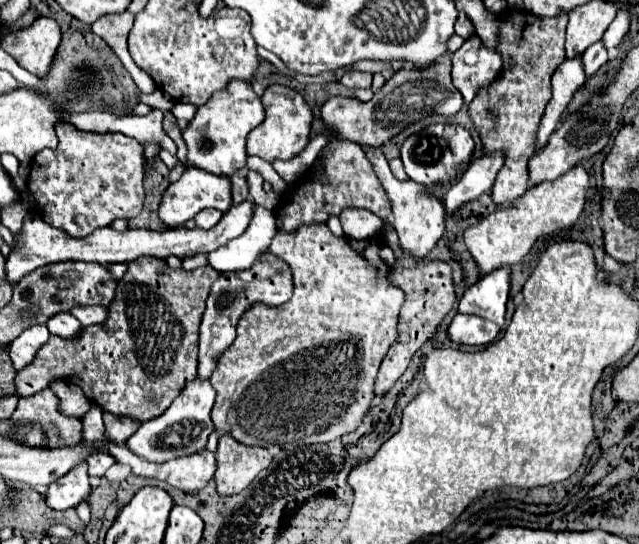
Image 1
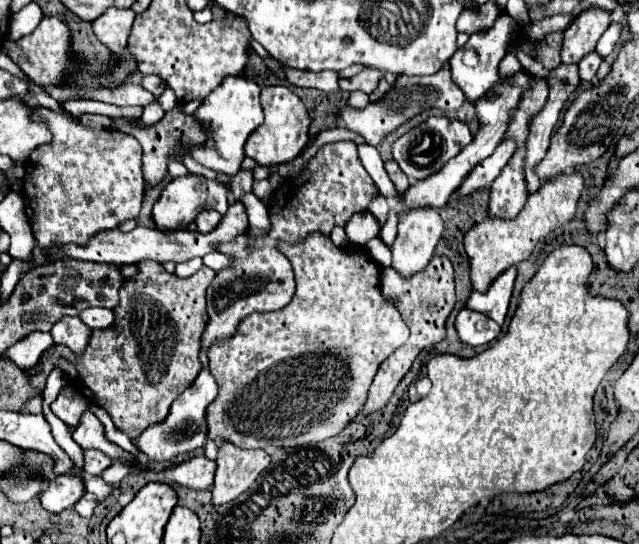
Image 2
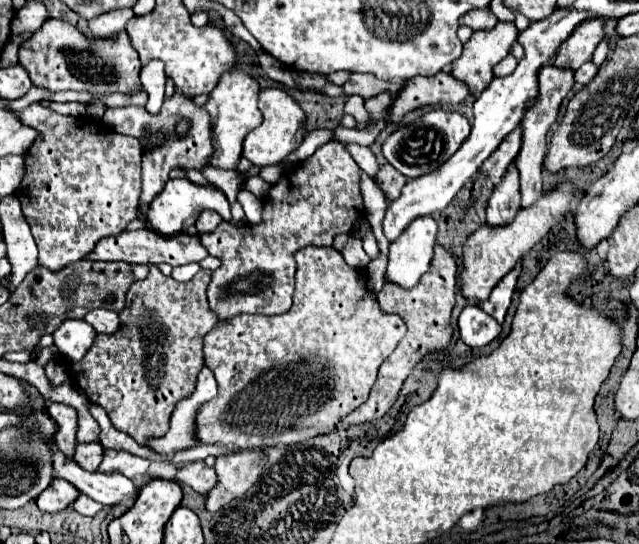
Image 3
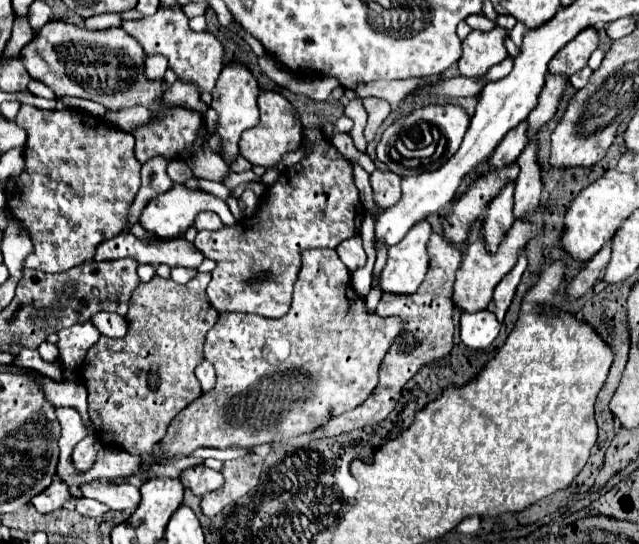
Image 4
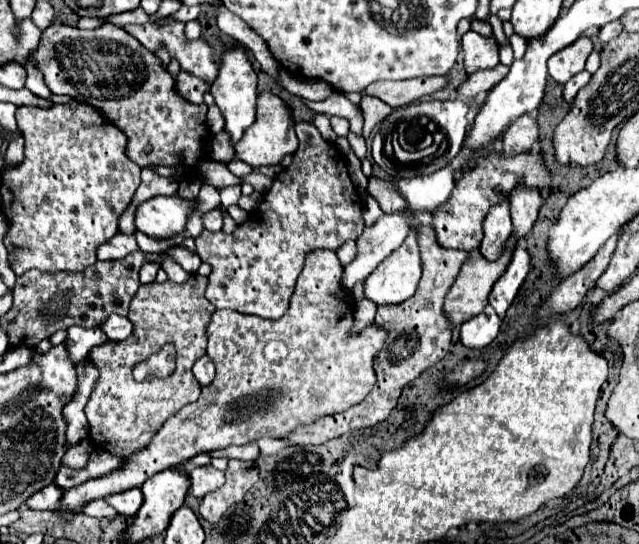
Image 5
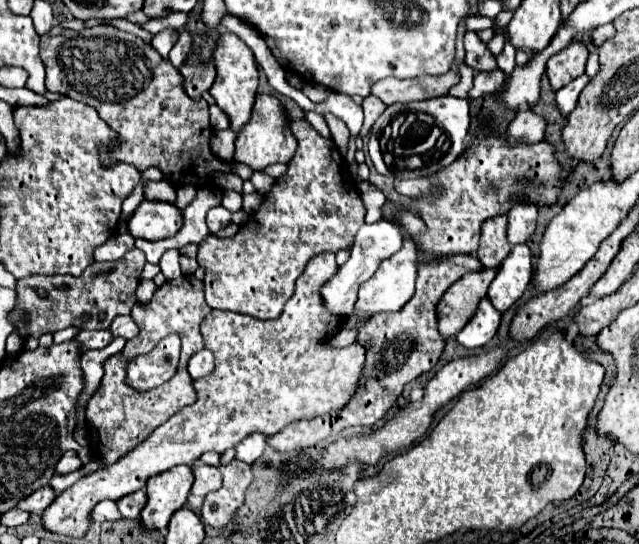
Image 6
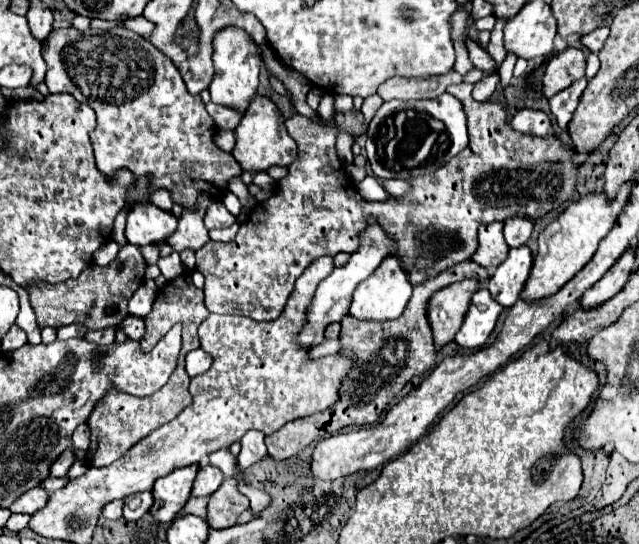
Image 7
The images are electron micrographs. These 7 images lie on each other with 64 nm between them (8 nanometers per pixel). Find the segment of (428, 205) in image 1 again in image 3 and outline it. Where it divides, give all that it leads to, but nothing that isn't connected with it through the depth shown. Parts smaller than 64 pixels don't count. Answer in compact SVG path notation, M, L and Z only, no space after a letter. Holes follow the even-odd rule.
M344 144L344 148L350 152L350 156L354 158L354 162L370 176L370 178L374 178L376 176L376 172L378 172L378 162L376 162L376 158L374 158L374 154L370 152L370 148L368 146L360 146L360 144ZM430 216L416 218L400 238L390 244L390 260L386 280L402 288L412 288L422 274L428 272L432 260L432 246L436 242L438 224Z

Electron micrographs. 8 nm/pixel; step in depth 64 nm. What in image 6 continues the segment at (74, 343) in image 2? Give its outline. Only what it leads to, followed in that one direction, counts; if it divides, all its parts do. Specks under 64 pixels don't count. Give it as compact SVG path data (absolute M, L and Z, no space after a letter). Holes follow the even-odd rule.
M82 330L76 338L82 344L82 350L90 350L90 348L104 348L112 342L112 334L108 330L96 330L96 332L88 332Z

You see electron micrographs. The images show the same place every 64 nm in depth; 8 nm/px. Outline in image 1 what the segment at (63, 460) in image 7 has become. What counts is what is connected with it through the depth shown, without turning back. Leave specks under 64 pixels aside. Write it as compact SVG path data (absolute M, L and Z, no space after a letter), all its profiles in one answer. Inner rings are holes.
M96 452L96 454L88 456L86 462L88 462L88 474L102 478L104 472L106 472L116 460L114 460L110 454L106 454L106 452Z

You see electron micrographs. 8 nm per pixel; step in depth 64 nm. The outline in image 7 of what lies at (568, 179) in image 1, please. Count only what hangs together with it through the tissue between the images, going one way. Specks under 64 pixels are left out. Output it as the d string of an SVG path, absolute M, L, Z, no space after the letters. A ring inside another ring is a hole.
M462 280L436 292L432 302L428 300L428 324L432 324L436 350L454 340L468 310L470 298L480 288L482 284L478 280Z

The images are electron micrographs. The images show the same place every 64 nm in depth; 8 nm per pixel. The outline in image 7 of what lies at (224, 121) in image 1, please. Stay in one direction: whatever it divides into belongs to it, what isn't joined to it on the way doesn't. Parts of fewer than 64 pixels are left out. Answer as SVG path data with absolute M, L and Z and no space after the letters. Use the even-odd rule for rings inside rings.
M226 26L220 32L216 32L214 36L214 78L208 88L212 102L246 112L258 88L260 66L262 66L260 50L246 30L236 28L236 26Z

